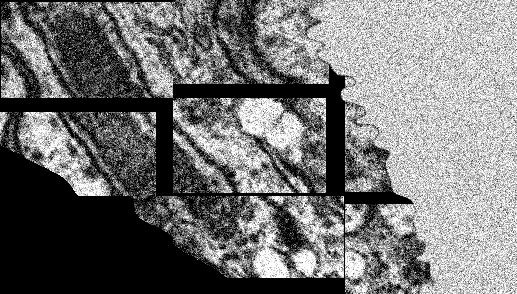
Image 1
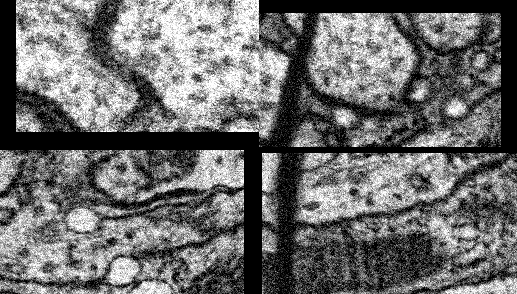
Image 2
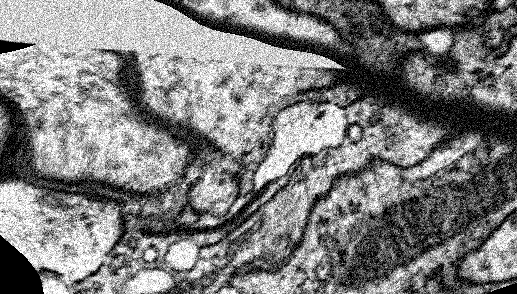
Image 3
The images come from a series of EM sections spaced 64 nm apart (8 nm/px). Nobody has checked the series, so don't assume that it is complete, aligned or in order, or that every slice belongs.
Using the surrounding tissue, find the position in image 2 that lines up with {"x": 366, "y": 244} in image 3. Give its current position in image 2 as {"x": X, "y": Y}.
{"x": 268, "y": 264}

